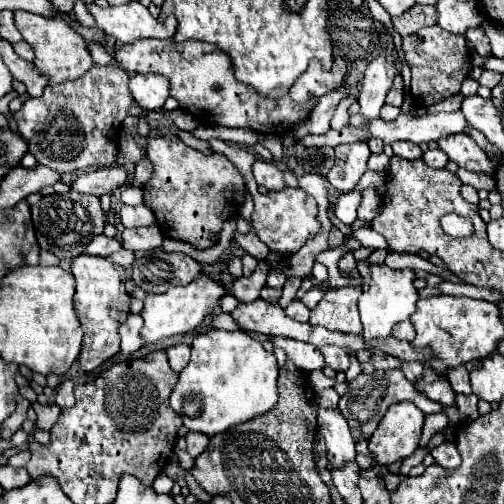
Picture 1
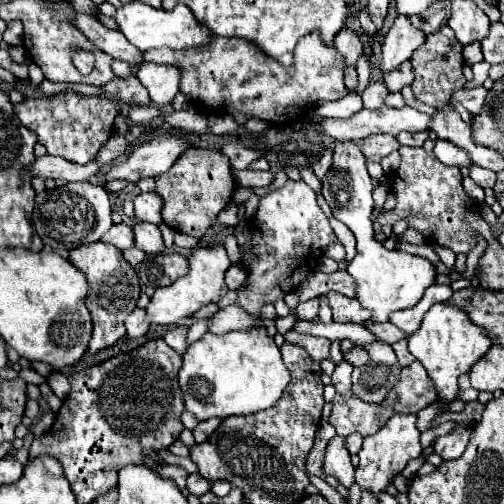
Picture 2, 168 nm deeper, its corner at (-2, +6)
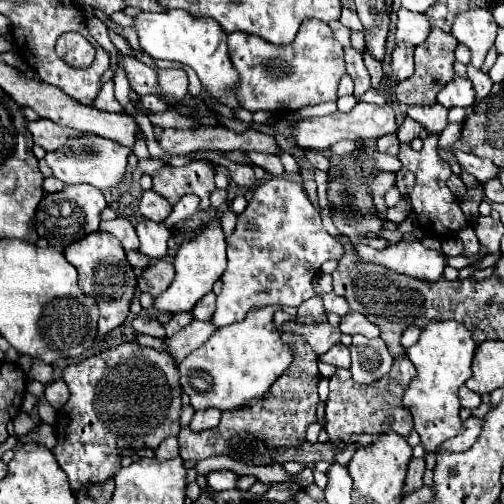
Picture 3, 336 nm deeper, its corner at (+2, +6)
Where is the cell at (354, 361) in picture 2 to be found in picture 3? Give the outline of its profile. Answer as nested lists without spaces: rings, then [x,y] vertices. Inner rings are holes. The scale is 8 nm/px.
[[[342,343],[334,345],[330,351],[326,351],[322,357],[320,357],[324,363],[330,363],[334,367],[342,367],[342,369],[348,369],[350,367],[350,349]]]

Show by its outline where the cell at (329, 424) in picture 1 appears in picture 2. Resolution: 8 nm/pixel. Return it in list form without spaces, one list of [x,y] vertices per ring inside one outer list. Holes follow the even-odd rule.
[[[334,437],[326,447],[324,473],[338,479],[346,489],[354,485],[354,467],[350,463],[350,453],[344,447],[342,437]]]

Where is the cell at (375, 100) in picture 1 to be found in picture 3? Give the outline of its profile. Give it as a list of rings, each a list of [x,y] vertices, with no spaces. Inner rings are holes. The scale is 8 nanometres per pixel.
[[[408,9],[398,11],[398,25],[396,25],[396,45],[408,43],[408,45],[420,45],[426,41],[430,33],[430,25],[424,17],[424,13],[412,13]]]

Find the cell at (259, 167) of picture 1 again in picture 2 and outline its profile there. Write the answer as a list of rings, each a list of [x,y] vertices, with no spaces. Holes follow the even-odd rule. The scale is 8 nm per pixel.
[[[244,169],[244,171],[234,171],[234,175],[236,175],[238,185],[244,185],[244,187],[268,187],[272,183],[272,179],[274,179],[272,171]]]

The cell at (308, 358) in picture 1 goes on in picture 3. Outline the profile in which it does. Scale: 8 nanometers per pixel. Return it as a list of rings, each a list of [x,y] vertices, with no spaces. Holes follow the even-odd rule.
[[[282,323],[282,331],[300,335],[310,343],[316,355],[326,353],[332,345],[340,343],[340,329],[324,323],[324,325],[300,325],[300,323]]]

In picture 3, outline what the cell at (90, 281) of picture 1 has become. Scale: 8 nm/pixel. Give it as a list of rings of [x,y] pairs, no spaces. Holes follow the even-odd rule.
[[[98,231],[90,237],[84,237],[82,241],[74,241],[72,245],[68,245],[64,255],[78,271],[80,289],[98,303],[98,337],[108,335],[112,329],[120,327],[128,317],[130,301],[136,291],[136,275],[132,273],[132,267],[126,261],[122,245],[114,237]]]

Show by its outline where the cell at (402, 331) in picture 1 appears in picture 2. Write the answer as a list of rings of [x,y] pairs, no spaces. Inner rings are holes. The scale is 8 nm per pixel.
[[[366,321],[366,323],[362,323],[362,325],[366,325],[366,329],[370,329],[370,333],[374,333],[380,341],[384,341],[384,343],[396,343],[396,341],[400,341],[400,339],[404,339],[406,335],[396,327],[396,325],[392,325],[392,323],[382,323],[382,325],[370,325],[370,321]]]

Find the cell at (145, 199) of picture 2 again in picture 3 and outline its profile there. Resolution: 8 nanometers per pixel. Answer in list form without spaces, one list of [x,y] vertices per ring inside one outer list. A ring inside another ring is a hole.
[[[144,191],[142,197],[140,197],[140,203],[138,203],[138,211],[140,211],[140,215],[144,215],[146,219],[156,221],[156,223],[162,223],[162,221],[170,215],[172,207],[170,207],[170,203],[168,203],[164,197],[160,197],[158,193],[154,193],[154,191]]]

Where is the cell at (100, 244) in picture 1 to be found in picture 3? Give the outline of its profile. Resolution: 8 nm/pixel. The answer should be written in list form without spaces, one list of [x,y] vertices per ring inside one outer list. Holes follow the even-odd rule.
[[[118,217],[118,219],[114,219],[114,221],[102,221],[102,223],[100,223],[100,231],[114,235],[114,237],[122,243],[122,247],[124,247],[126,251],[138,249],[138,237],[136,237],[134,225],[132,225],[126,217]]]

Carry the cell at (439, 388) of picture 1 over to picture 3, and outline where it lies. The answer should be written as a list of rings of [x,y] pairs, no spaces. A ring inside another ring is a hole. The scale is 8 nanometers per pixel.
[[[400,357],[394,361],[394,369],[390,371],[390,377],[382,377],[382,381],[374,381],[374,385],[356,385],[350,377],[348,369],[336,369],[336,373],[330,377],[330,395],[326,403],[326,415],[324,415],[324,429],[328,437],[346,441],[352,435],[378,435],[386,429],[394,429],[396,433],[402,433],[404,437],[412,431],[412,413],[408,407],[402,405],[404,391],[412,377],[416,375],[416,367],[408,357]]]

